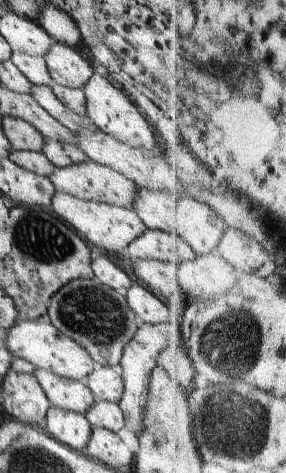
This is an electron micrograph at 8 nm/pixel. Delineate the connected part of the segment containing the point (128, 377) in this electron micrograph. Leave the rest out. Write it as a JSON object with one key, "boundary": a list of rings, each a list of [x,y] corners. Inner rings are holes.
{"boundary":[[[140,323],[131,341],[122,349],[120,365],[123,368],[122,380],[124,390],[121,399],[118,401],[119,407],[124,415],[124,426],[129,433],[139,434],[146,431],[144,427],[144,412],[148,401],[148,383],[150,373],[158,365],[160,353],[167,347],[183,347],[183,325],[174,323],[164,324],[143,324]]]}

